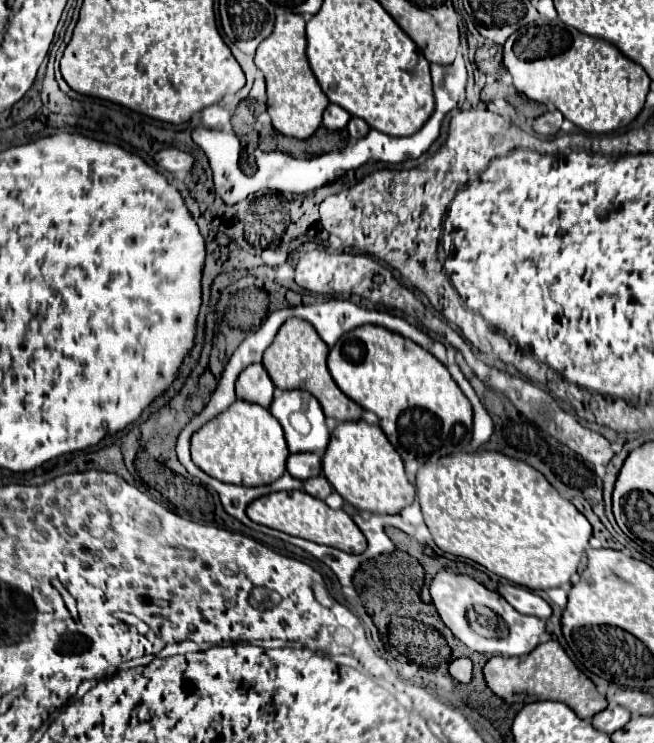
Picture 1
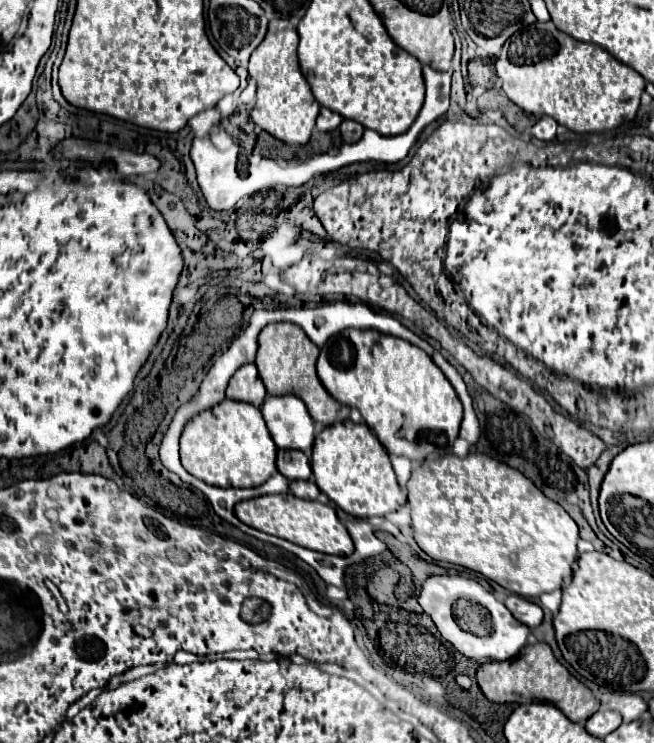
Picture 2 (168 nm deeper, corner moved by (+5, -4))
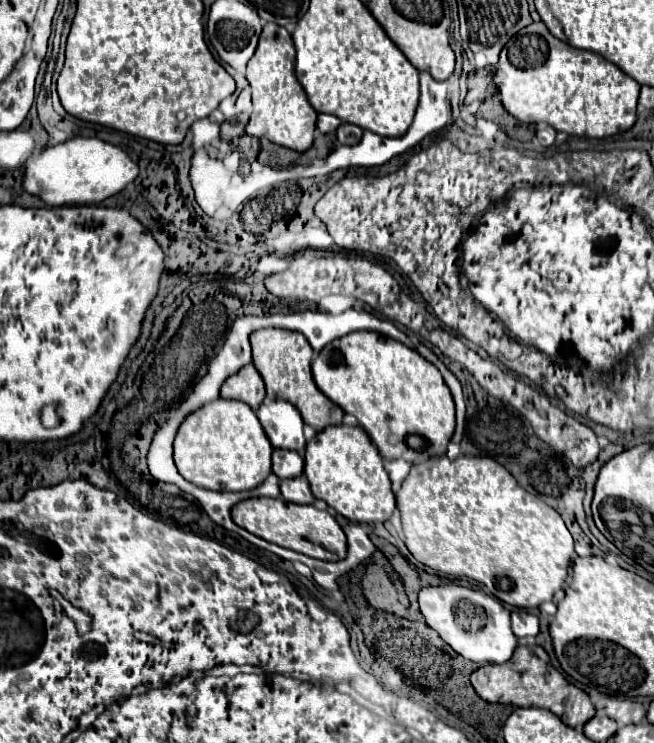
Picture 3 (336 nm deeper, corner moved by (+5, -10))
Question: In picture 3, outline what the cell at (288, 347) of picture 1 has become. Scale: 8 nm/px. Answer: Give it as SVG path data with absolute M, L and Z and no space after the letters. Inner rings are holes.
M258 329L250 335L252 343L252 355L254 355L254 367L264 379L266 395L270 399L284 399L292 403L300 413L304 423L314 427L316 431L322 431L330 425L340 425L344 411L332 403L314 383L312 379L312 357L314 349L310 343L306 343L306 337L298 331L282 331L282 329Z

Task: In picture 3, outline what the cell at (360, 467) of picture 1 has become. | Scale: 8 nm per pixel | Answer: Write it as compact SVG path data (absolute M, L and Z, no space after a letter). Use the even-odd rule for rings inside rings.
M345 413L343 424L326 427L306 447L304 473L310 481L316 499L328 503L336 513L358 523L388 521L396 511L396 499L390 489L390 479L384 469L382 457L366 431L358 427L357 419Z

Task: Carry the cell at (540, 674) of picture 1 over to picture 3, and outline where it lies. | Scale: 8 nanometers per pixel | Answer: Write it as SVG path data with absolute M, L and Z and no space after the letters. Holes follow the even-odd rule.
M518 645L512 659L502 665L484 665L478 671L472 673L472 687L476 693L488 701L488 703L504 703L504 705L516 705L516 707L542 707L550 709L554 715L558 715L568 727L582 727L586 721L594 717L594 705L590 703L588 695L572 685L568 685L564 679L550 679L550 671L556 671L550 663L548 653L538 647L524 647Z

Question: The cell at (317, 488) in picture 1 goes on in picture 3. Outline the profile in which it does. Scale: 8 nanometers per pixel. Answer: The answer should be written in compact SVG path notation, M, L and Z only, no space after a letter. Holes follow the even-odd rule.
M306 475L280 481L280 491L282 491L282 497L290 503L314 503L314 495L310 491Z

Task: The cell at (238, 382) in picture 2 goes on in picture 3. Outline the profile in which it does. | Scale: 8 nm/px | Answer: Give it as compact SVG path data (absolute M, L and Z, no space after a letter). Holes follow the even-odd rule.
M246 365L236 375L226 379L220 395L224 399L236 399L236 401L248 403L256 411L260 407L266 391L264 391L264 381L262 381L260 373L252 365Z

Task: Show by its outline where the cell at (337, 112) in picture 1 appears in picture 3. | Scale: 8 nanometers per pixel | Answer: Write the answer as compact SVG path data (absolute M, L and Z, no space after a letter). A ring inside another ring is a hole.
M318 115L318 131L320 133L332 133L340 127L340 121L334 115Z

